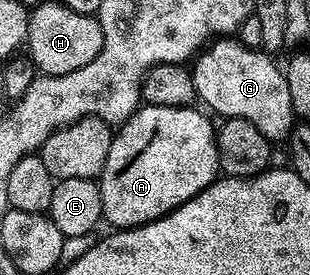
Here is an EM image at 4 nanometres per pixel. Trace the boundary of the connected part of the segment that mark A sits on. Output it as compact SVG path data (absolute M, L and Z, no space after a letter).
M143 105L135 110L128 121L122 122L114 130L109 147L109 159L105 159L105 167L98 178L99 190L101 191L101 203L103 204L103 216L106 224L111 224L116 230L135 229L139 225L147 225L151 221L156 221L158 217L164 217L166 213L171 213L177 207L181 207L186 201L192 201L205 187L209 187L212 181L216 180L220 172L219 156L215 146L216 126L211 125L212 118L206 112L198 113L195 107L157 107L156 105Z

